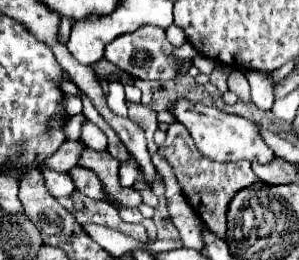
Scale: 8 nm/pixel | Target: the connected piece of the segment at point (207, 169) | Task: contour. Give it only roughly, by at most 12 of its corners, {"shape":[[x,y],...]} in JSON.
{"shape":[[179,122],[159,154],[205,226],[225,240],[225,214],[251,186],[249,162],[205,158]]}

